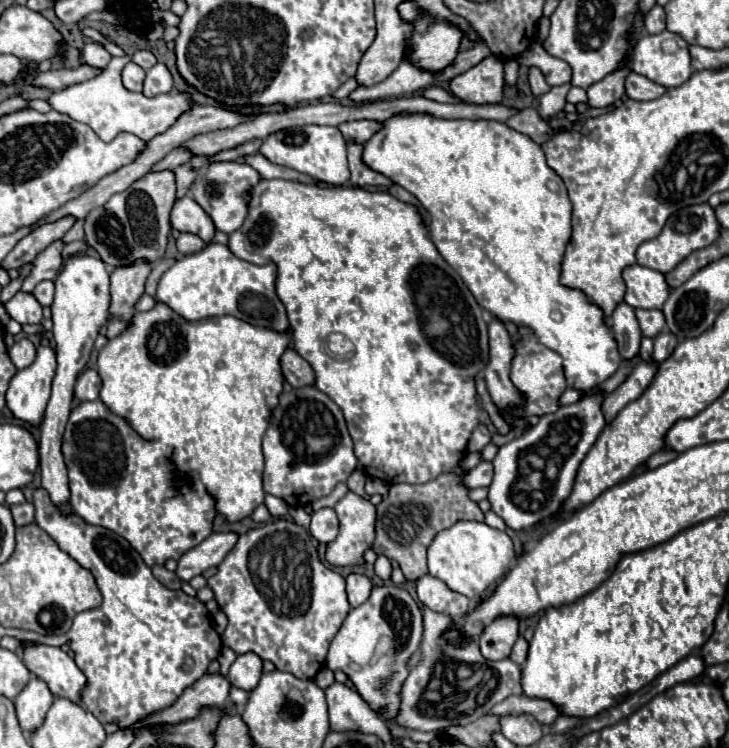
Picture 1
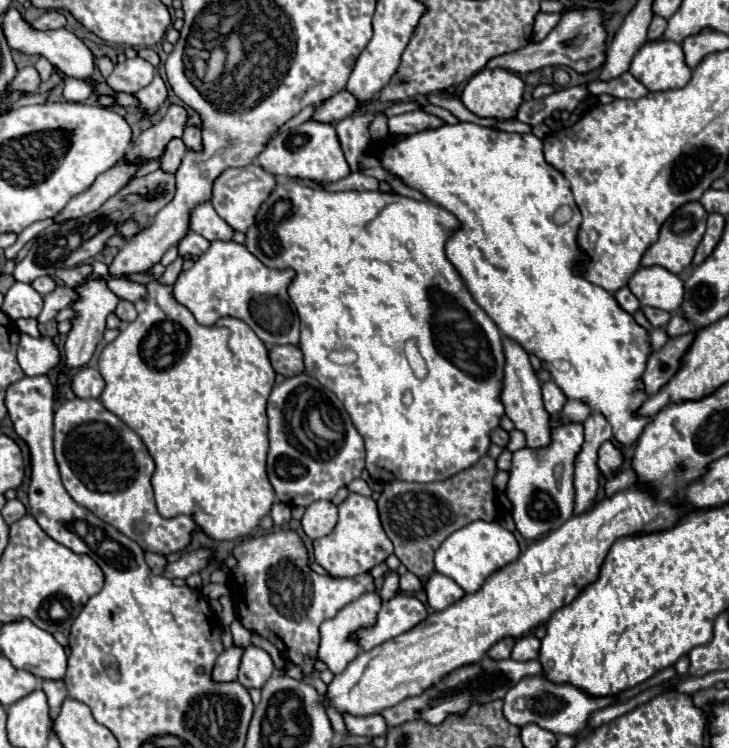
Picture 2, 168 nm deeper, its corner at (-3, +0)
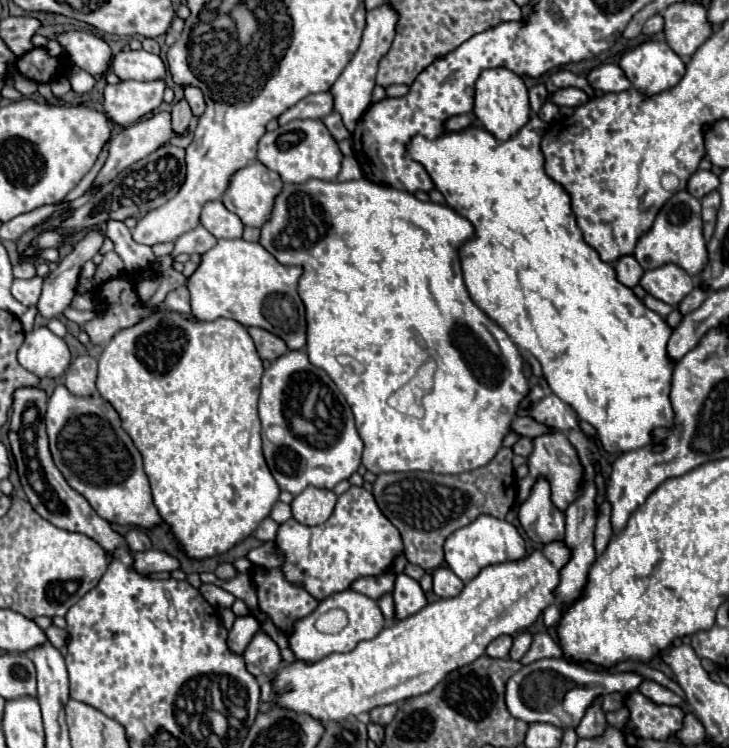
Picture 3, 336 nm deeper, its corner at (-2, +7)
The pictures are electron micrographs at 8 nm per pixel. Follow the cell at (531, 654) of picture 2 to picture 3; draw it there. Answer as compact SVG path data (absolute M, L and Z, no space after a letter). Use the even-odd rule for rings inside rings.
M518 633L514 637L514 645L510 649L510 659L514 661L520 661L522 655L528 651L528 647L532 645L532 635L530 633Z

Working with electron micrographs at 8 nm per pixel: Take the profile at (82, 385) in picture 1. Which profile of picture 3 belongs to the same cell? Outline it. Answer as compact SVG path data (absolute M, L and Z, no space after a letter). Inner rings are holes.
M84 355L84 357L76 357L66 375L64 375L64 385L70 389L70 393L74 395L92 395L96 391L96 377L98 377L98 367L96 367L96 359Z

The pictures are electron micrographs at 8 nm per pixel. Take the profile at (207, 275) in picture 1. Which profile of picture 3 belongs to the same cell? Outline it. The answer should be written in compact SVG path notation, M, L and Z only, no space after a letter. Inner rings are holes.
M218 239L218 243L202 253L198 269L188 277L192 315L200 321L220 317L234 319L246 327L266 329L286 341L288 349L306 345L304 305L296 293L302 267L280 265L262 245L244 239Z

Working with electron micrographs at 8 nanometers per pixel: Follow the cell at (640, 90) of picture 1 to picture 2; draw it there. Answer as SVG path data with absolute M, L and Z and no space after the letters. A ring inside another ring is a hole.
M623 72L623 76L611 78L611 80L595 80L593 84L589 84L589 92L599 96L599 94L609 94L613 98L643 98L649 90L635 80L629 72Z

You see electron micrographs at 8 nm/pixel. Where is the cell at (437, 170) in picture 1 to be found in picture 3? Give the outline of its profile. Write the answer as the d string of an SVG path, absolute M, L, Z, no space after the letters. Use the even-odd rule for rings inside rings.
M534 115L530 119L530 123L526 123L514 137L510 137L506 141L496 139L484 127L476 127L476 125L466 127L462 131L448 131L448 133L432 139L432 141L422 137L422 135L414 135L408 143L408 155L428 171L434 187L444 195L446 203L450 207L454 207L454 211L458 215L466 217L474 225L474 235L460 247L460 263L462 263L464 283L468 287L468 293L470 293L472 301L494 323L498 323L520 349L530 351L540 361L544 377L550 385L550 391L554 395L558 395L564 403L568 403L578 413L580 419L584 419L592 427L596 427L598 439L602 441L602 447L608 453L624 453L624 451L632 451L632 449L638 449L638 447L646 447L646 445L652 443L650 431L654 427L670 427L672 419L674 419L670 397L668 397L674 363L666 355L666 341L668 341L672 329L666 325L664 317L658 317L658 313L646 309L646 305L642 305L642 301L616 279L614 267L610 263L604 263L598 257L598 253L584 241L582 231L576 223L576 215L574 215L572 205L570 205L570 195L564 191L564 187L560 183L550 179L544 171L544 157L542 157L542 151L540 151L540 139L542 139L542 133L545 132L546 127L548 127L548 124Z

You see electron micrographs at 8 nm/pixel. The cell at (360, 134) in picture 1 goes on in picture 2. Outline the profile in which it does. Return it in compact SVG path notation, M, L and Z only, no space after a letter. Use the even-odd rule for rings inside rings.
M413 110L407 114L399 114L399 116L391 116L389 118L389 132L391 134L417 134L429 128L439 128L443 126L445 120L431 116L423 110Z

